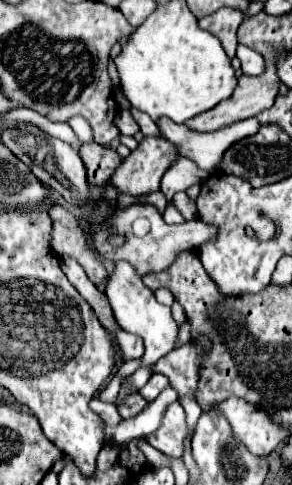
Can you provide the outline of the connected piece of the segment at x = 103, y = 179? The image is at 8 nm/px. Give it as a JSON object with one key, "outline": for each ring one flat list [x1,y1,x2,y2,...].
{"outline":[[98,143,82,145,80,157,88,171,88,183,98,185,98,187,106,185,116,169,116,165,120,165,120,155,114,149,102,147]]}

